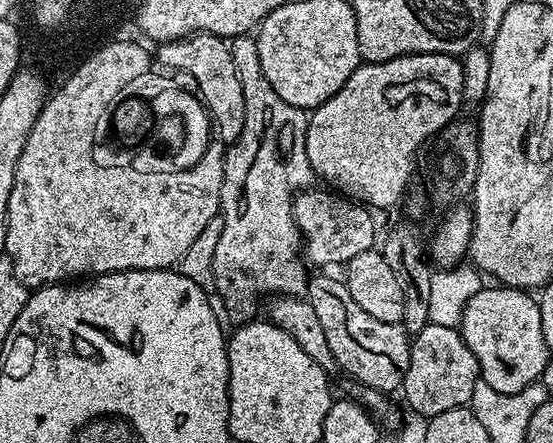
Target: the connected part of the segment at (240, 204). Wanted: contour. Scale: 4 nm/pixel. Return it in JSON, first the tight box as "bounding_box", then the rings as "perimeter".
{"bounding_box":[212,34,315,325],"perimeter":[[[252,34],[237,35],[229,43],[231,49],[231,61],[235,61],[235,73],[239,73],[241,84],[243,85],[243,109],[245,116],[243,117],[243,133],[239,133],[239,137],[235,142],[228,144],[229,151],[223,156],[225,168],[223,169],[223,185],[221,186],[221,210],[219,212],[223,221],[223,233],[219,233],[219,242],[215,244],[215,261],[213,262],[213,286],[212,290],[217,291],[217,295],[221,298],[221,303],[225,306],[225,311],[234,319],[234,324],[240,325],[248,323],[254,318],[253,315],[257,311],[257,302],[264,295],[268,297],[301,297],[309,290],[310,272],[305,272],[307,268],[306,260],[303,258],[303,244],[301,242],[301,231],[297,227],[297,222],[293,216],[293,197],[298,191],[304,191],[310,186],[309,182],[314,182],[315,176],[311,165],[307,161],[307,145],[305,144],[305,134],[307,133],[307,125],[309,124],[309,115],[306,108],[296,107],[295,105],[287,105],[287,101],[283,101],[283,97],[279,97],[279,93],[275,93],[275,89],[271,89],[271,81],[267,81],[267,77],[263,77],[263,65],[259,65],[259,49],[257,48],[257,40]]]}

